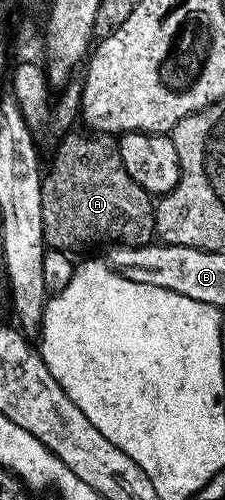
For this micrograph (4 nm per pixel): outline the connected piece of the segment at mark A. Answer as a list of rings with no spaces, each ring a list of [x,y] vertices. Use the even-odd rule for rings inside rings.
[[[71,130],[57,140],[59,143],[54,151],[54,164],[51,165],[50,172],[47,170],[42,176],[41,212],[45,246],[67,253],[73,252],[73,247],[86,247],[89,243],[145,247],[155,238],[155,200],[147,191],[140,189],[140,185],[132,181],[128,169],[124,169],[124,161],[120,161],[120,149],[115,136],[78,130]]]

